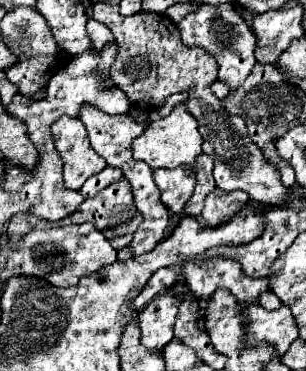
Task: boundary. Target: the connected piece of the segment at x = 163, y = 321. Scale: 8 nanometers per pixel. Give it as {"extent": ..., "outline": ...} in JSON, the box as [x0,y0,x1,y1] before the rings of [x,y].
{"extent":[137,283,187,353],"outline":[[[177,283],[157,295],[139,315],[137,325],[141,329],[141,345],[161,353],[161,349],[173,339],[173,321],[179,305],[187,293],[177,291]]]}

